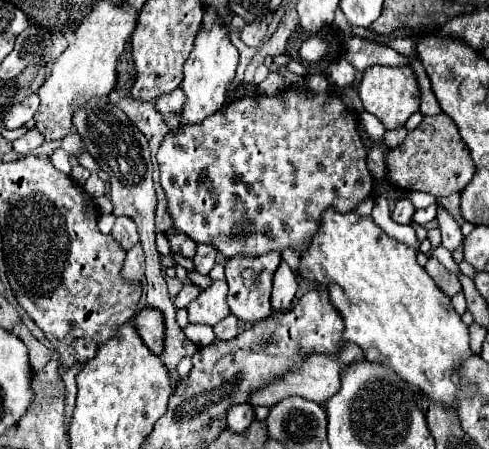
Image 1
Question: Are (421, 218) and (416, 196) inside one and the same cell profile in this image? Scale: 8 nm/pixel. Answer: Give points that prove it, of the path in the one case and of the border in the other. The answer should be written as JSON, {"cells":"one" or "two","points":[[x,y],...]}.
{"cells":"two","points":[[416,209],[427,208],[429,207],[429,205],[438,204]]}

